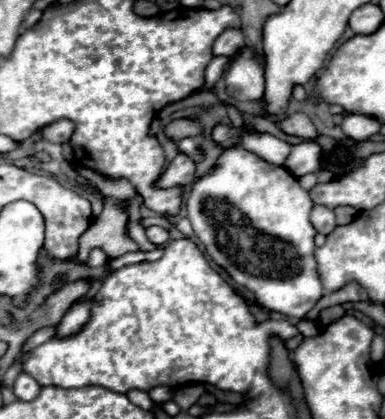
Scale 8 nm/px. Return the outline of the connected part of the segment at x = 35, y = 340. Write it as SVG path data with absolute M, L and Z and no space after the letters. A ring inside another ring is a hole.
M47 326L47 328L41 328L41 330L37 330L25 344L23 344L23 356L27 356L29 354L29 350L33 350L37 344L41 344L41 342L47 342L49 338L53 338L55 336L55 332L57 332L57 326Z

